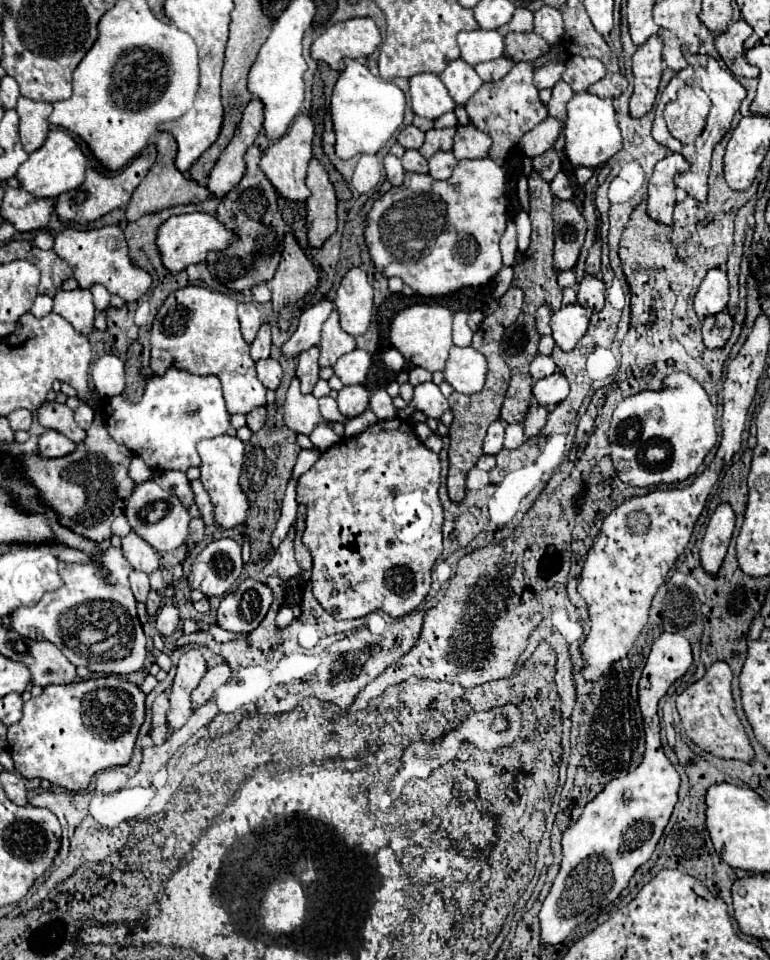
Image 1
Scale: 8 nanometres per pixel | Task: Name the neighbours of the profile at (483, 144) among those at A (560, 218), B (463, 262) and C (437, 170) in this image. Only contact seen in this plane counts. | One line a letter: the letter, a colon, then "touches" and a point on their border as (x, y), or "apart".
A: apart
B: touches (473, 159)
C: touches (454, 156)

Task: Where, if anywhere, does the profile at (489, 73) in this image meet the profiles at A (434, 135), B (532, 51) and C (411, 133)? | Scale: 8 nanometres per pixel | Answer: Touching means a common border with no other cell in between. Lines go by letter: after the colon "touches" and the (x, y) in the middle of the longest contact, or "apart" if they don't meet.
A: apart
B: touches (508, 58)
C: apart

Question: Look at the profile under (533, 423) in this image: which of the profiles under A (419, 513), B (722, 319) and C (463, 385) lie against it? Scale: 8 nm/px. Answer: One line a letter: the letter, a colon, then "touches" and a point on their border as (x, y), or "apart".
A: apart
B: apart
C: apart

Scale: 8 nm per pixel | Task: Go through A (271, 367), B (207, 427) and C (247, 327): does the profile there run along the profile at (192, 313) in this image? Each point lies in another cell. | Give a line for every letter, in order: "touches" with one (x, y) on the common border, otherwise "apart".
A: touches (257, 376)
B: touches (199, 374)
C: touches (240, 327)

